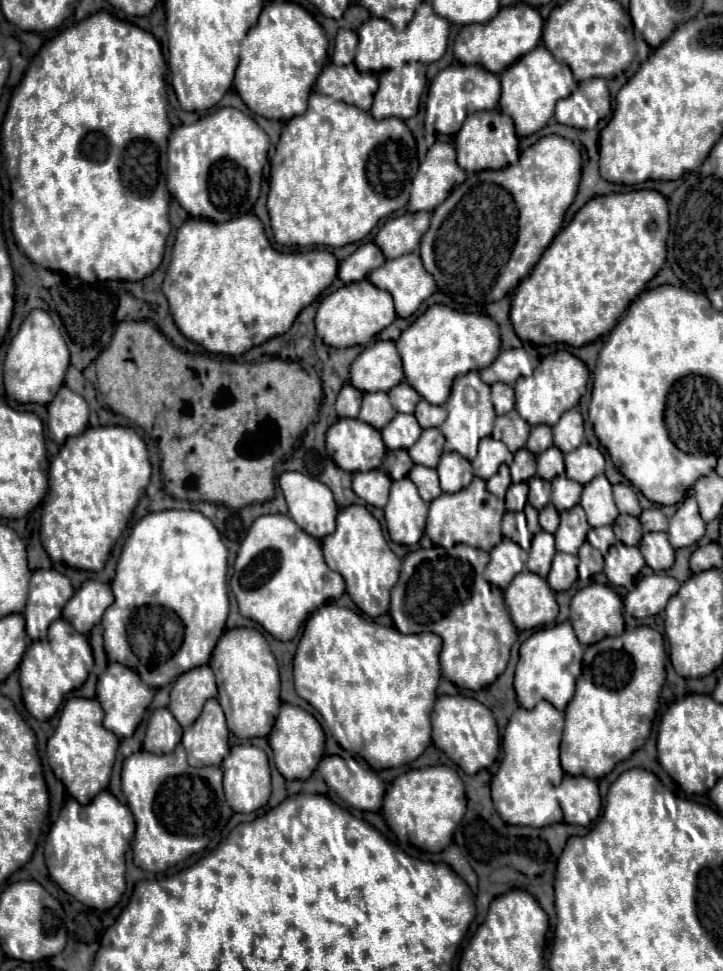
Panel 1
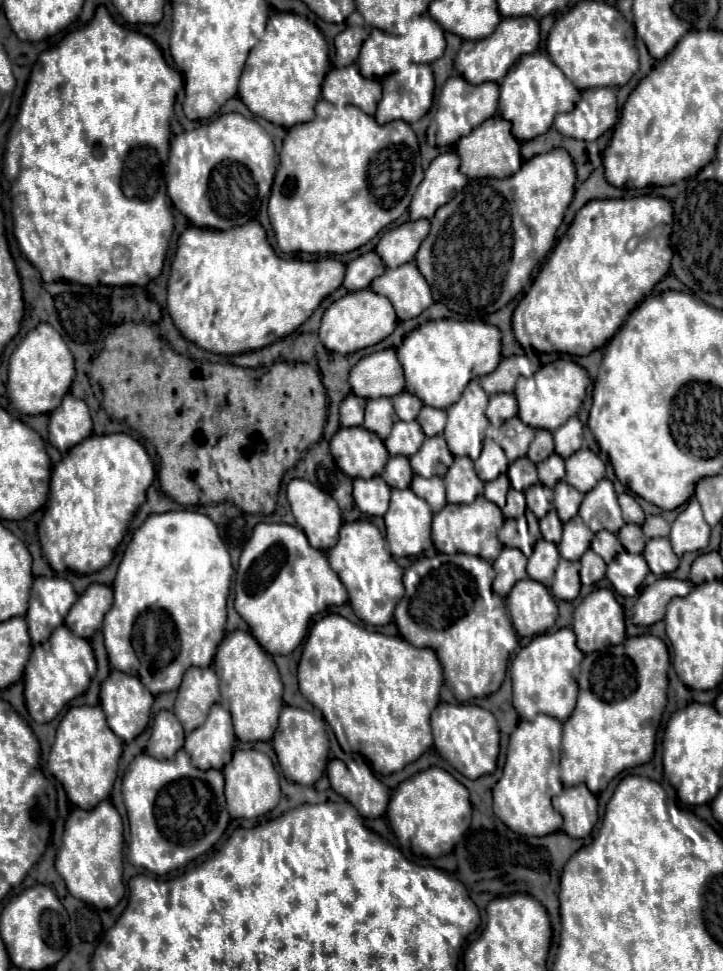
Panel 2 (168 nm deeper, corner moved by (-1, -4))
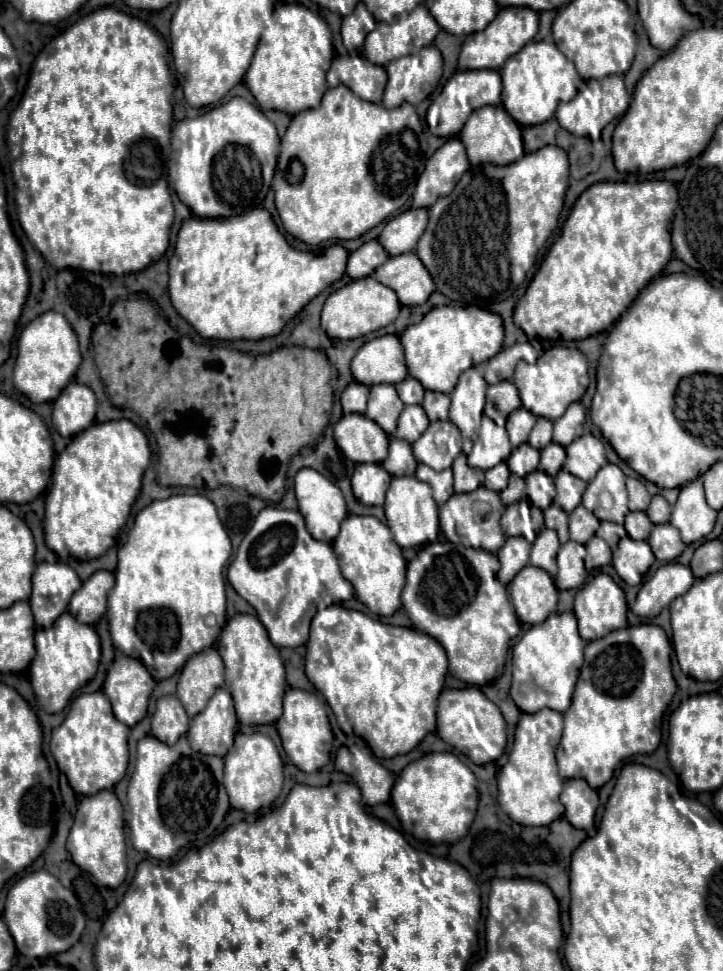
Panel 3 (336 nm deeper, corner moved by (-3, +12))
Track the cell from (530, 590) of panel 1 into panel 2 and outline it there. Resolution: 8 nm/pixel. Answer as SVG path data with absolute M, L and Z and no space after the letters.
M519 580L507 596L507 608L511 620L515 616L515 630L519 636L535 636L555 626L557 620L557 604L549 590L531 580Z

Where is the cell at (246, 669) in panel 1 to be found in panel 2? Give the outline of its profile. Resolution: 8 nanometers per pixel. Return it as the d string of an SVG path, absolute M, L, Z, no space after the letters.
M235 630L227 634L225 640L219 644L213 668L221 680L221 696L233 716L237 738L241 742L271 740L279 722L279 712L283 708L283 682L279 678L273 658L259 646L259 642L249 632Z

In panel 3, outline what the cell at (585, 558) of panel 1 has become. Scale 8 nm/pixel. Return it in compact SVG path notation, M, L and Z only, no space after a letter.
M593 536L585 544L585 548L587 548L587 558L585 558L587 570L595 570L595 568L601 568L611 562L611 550L609 550L607 542L601 540L599 536Z

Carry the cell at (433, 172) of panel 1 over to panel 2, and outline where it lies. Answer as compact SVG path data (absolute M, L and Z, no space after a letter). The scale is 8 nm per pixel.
M455 152L439 154L425 170L425 178L413 196L409 206L411 220L431 220L435 210L447 204L455 192L461 192L465 184L467 176L459 172L459 156Z

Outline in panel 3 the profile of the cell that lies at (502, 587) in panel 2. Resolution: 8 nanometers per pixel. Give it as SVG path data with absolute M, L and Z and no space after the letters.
M511 536L505 540L501 550L497 552L501 562L501 570L497 576L503 584L511 582L513 576L521 568L525 568L525 564L529 564L529 552L531 552L531 544L523 536Z

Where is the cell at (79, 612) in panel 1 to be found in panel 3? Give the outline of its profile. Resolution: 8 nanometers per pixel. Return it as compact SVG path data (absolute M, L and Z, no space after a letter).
M97 570L73 594L69 612L77 616L77 620L81 620L83 624L97 624L97 620L105 614L105 600L111 588L113 588L113 572Z

